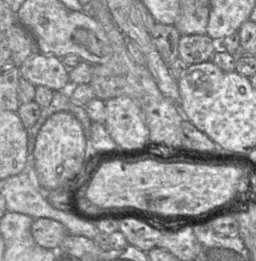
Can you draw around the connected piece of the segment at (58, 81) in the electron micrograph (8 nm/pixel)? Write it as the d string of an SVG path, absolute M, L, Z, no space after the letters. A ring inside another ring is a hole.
M36 52L19 67L21 77L34 86L45 86L53 91L63 89L69 82L67 67L59 57Z

